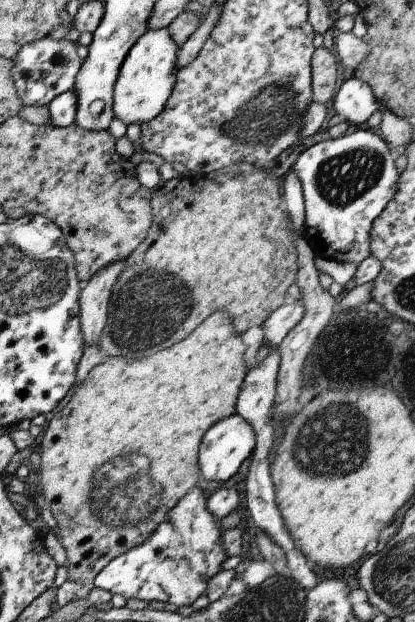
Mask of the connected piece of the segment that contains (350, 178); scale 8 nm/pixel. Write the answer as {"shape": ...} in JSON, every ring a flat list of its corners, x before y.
{"shape":[[357,130,352,134,343,135,338,139,328,139,326,141,318,142,307,150,303,151,297,158,296,164,292,166,292,170,296,171,296,175,299,177,302,195,304,198,304,211,305,211,305,233,308,236,308,243,313,249,316,258,333,258,337,262,351,264,359,264,370,256,370,230,373,221,383,212,387,203,394,197,397,190,397,181,399,180,399,172,395,167,395,153,390,145,388,145,377,132,368,130]]}

